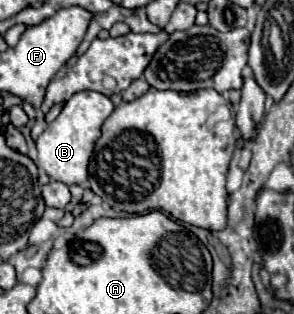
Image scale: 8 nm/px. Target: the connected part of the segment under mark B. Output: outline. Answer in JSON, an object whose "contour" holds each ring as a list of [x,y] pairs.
{"contour":[[[78,92],[74,94],[60,116],[48,124],[48,128],[36,140],[38,148],[38,166],[46,170],[52,180],[64,184],[84,184],[88,178],[88,160],[94,150],[96,140],[100,138],[102,122],[112,114],[114,104],[106,94],[100,92]]]}

